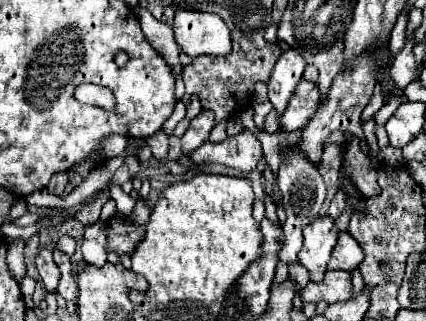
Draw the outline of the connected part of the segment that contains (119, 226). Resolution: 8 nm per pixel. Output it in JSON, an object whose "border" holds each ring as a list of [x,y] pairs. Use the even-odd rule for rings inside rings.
{"border":[[[124,218],[110,220],[110,236],[108,236],[108,250],[118,250],[118,254],[132,252],[140,238],[144,236],[144,228],[132,228]]]}

